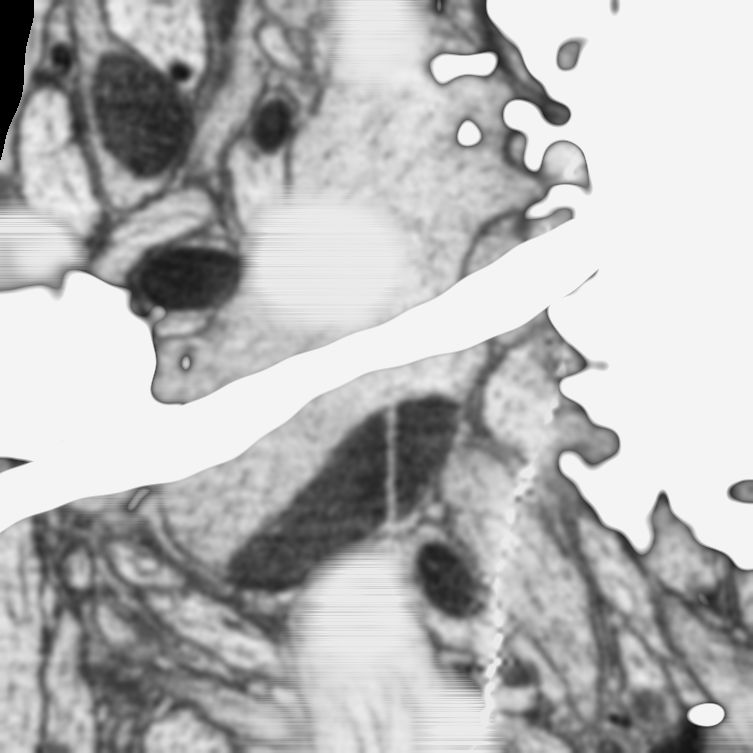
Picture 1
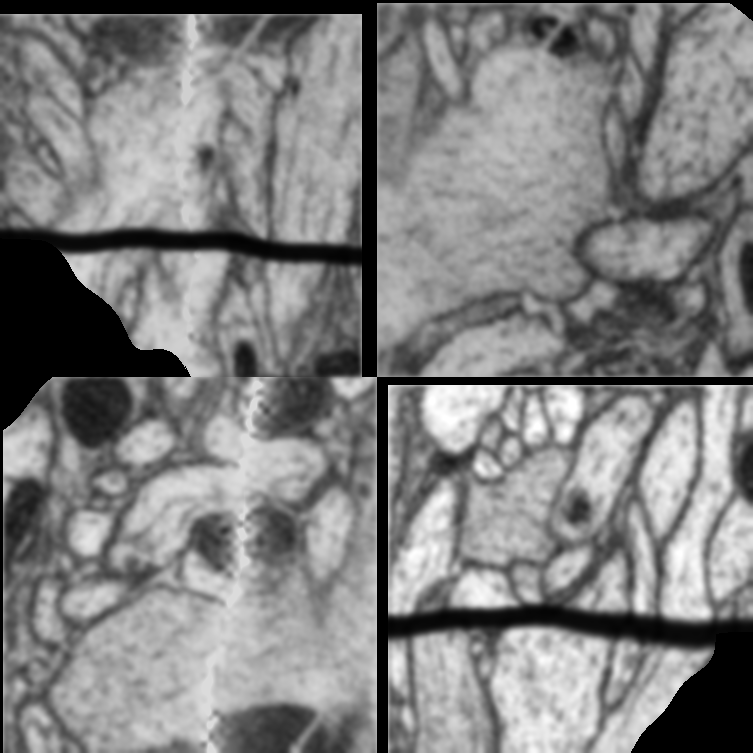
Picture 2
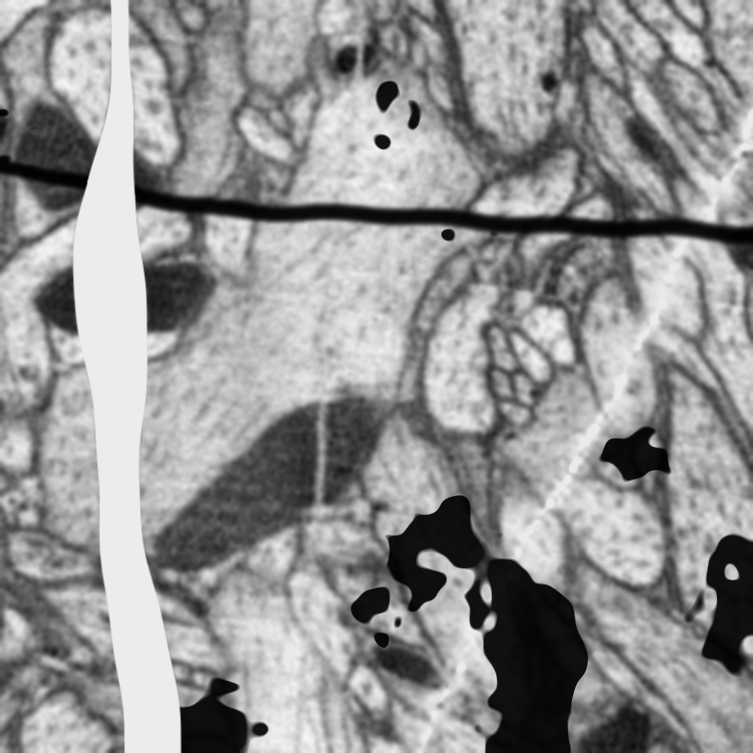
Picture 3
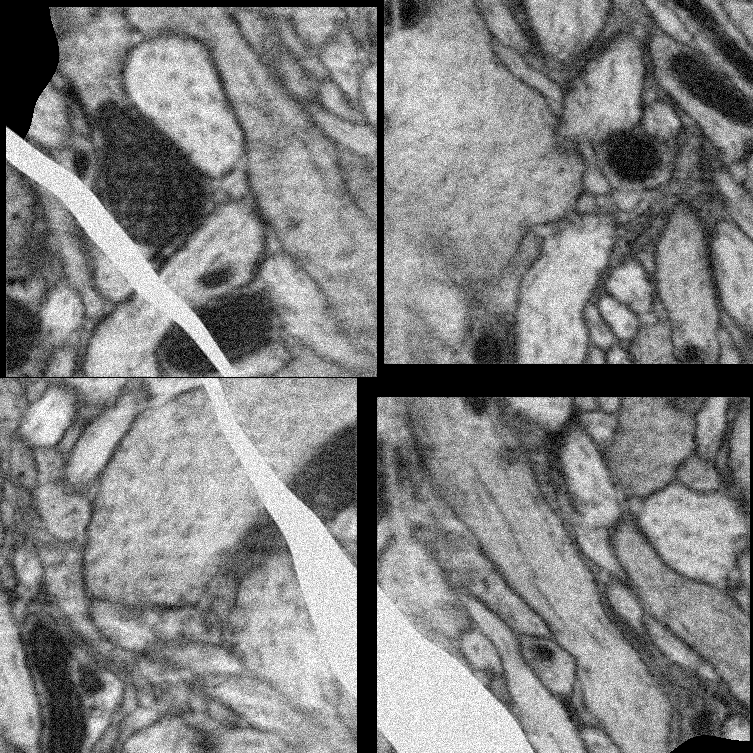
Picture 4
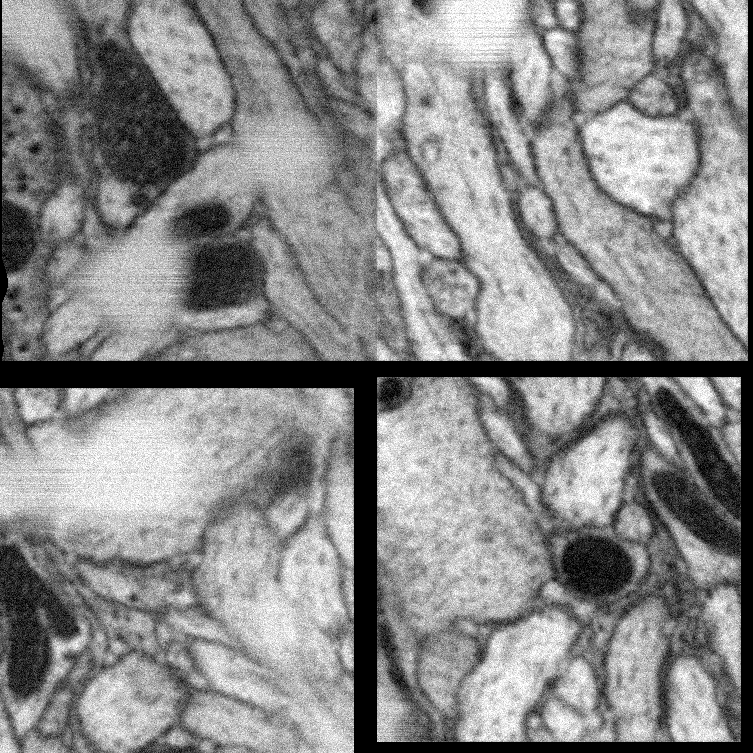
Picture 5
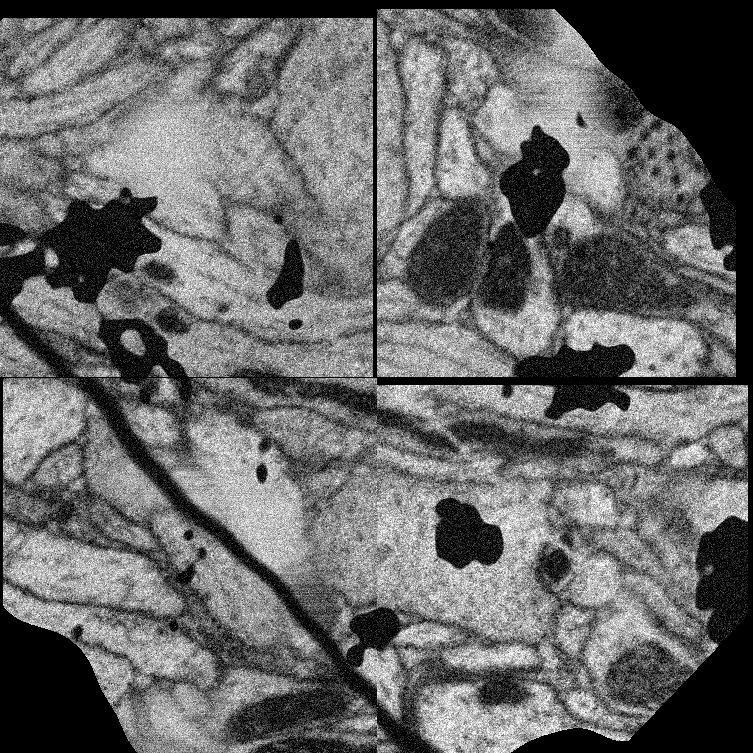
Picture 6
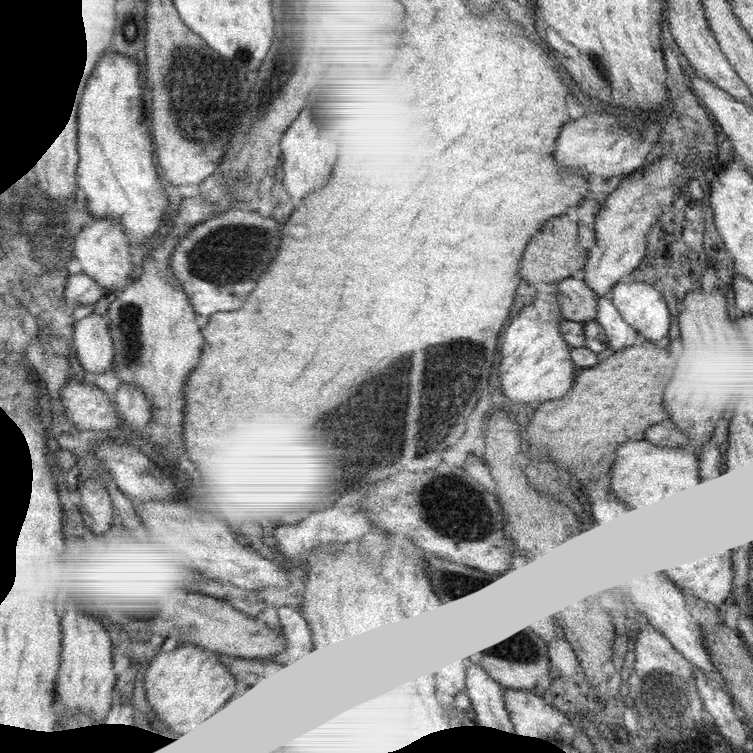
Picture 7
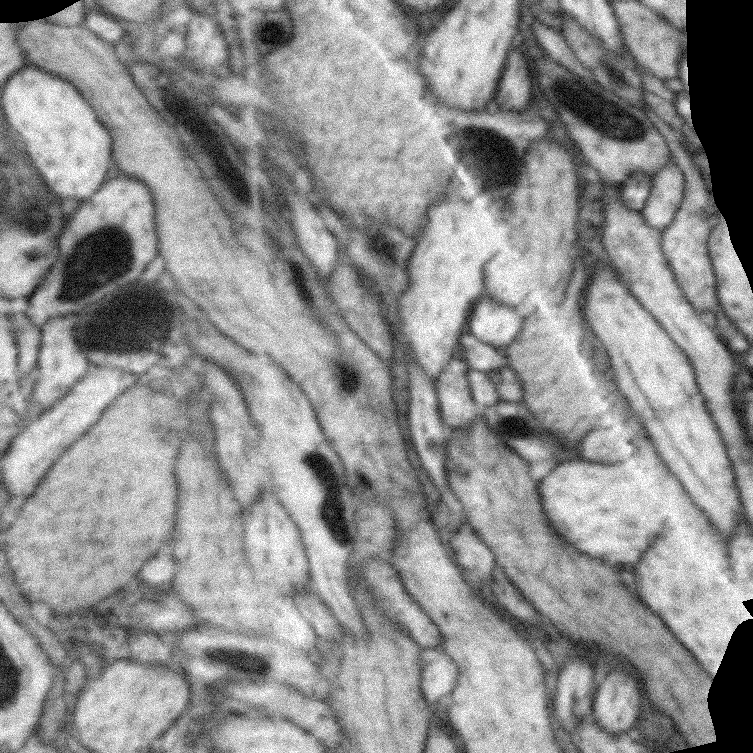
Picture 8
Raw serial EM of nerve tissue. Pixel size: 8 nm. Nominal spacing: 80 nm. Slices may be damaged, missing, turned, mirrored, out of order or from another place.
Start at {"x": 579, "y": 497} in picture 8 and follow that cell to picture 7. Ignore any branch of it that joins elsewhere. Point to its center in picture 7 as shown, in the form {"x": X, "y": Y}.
{"x": 663, "y": 484}

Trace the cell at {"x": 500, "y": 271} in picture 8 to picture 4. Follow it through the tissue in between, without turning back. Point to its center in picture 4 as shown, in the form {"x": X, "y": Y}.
{"x": 631, "y": 286}

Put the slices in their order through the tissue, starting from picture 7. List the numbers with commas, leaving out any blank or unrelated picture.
7, 1, 3, 2, 4, 5, 6, 8

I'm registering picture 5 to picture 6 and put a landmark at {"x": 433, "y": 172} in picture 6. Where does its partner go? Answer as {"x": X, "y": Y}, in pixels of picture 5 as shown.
{"x": 166, "y": 336}

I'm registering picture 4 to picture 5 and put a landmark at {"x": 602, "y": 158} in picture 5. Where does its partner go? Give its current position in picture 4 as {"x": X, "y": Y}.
{"x": 669, "y": 535}

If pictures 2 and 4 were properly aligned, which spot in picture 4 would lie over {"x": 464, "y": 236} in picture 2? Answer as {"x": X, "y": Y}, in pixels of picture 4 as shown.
{"x": 458, "y": 219}

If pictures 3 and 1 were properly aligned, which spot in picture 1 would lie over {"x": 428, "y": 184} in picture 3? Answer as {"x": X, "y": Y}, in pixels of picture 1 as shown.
{"x": 473, "y": 110}

